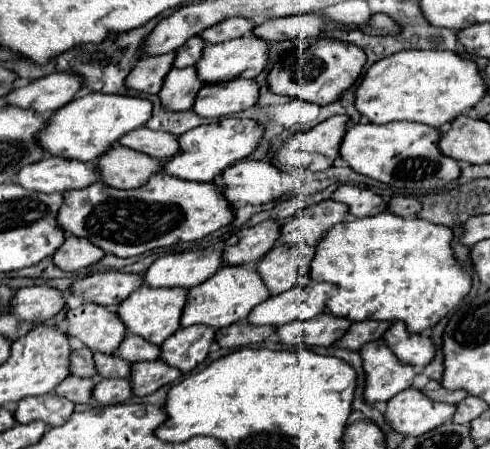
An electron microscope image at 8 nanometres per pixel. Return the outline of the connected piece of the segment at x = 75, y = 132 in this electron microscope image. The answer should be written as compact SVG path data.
M87 93L73 99L69 105L61 107L59 111L55 111L47 121L47 127L37 137L41 147L49 155L95 163L123 135L143 127L151 119L151 111L153 111L153 103L149 99L129 97L129 95Z

